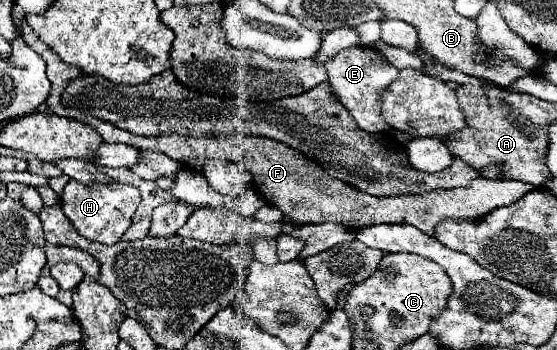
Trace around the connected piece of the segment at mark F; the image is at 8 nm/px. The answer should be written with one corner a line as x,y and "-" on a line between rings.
26,21
20,23
20,33
22,33
24,41
28,43
28,47
32,47
36,53
40,53
44,57
44,61
48,63
46,73
48,73
48,79
52,81
52,97
48,97
48,109
52,113
72,119
80,119
80,121
92,125
102,135
102,139
108,141
108,143
126,143
126,145
134,145
134,147
160,151
160,153
178,161
183,168
191,169
192,166
192,169
195,169
195,167
202,169
206,159
222,159
222,161
242,163
252,173
258,193
270,205
278,207
282,213
288,213
288,217
296,217
298,221
338,223
338,225
344,225
348,229
360,229
360,227
376,225
376,223
408,223
408,225
414,225
416,229
420,229
422,233
432,235
432,229
436,229
436,225
442,219
478,221
484,215
488,215
492,209
496,209
498,205
510,205
510,203
522,199
526,193
536,189
534,185
526,185
524,181
512,181
512,179
492,181
492,179
478,177
470,183
470,187
462,187
462,189
436,189
436,191
430,191
430,193
424,193
424,195
374,197
374,195
358,191
356,187
352,187
352,185
348,185
340,179
332,179
312,159
304,157
300,151
296,151
296,149
292,149
292,147
288,147
280,141
274,141
274,139
246,137
246,135
190,137
190,135
178,135
178,133
152,135
152,137
134,135
130,131
122,131
116,125
110,125
108,121
102,121
102,119
87,115
75,107
64,105
62,103
64,89
68,87
68,83
72,79
80,77
82,71
78,67
64,63
44,41
38,39
38,35
34,35
32,27
28,27

